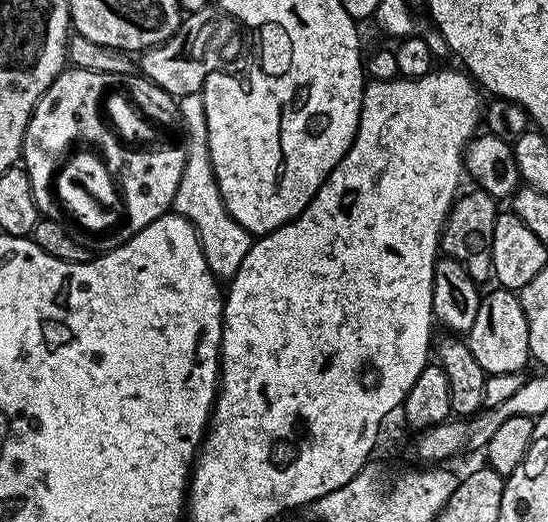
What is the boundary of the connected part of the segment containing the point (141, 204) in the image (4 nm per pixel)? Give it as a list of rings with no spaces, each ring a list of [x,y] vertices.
[[[71,67],[64,69],[53,81],[53,85],[39,99],[38,105],[30,117],[30,123],[26,127],[21,163],[30,179],[34,203],[38,207],[40,216],[44,218],[58,216],[59,207],[53,196],[53,182],[69,143],[75,140],[75,135],[85,137],[85,141],[89,141],[93,145],[103,143],[103,147],[107,147],[107,159],[111,159],[111,167],[115,167],[115,171],[119,171],[119,175],[123,175],[123,183],[129,181],[132,185],[151,183],[151,187],[147,187],[147,191],[138,191],[137,197],[133,201],[133,209],[137,212],[137,217],[141,217],[143,227],[154,221],[151,211],[155,211],[156,219],[168,214],[174,206],[177,185],[180,184],[187,156],[186,146],[171,147],[168,149],[167,155],[163,155],[163,151],[159,147],[139,147],[135,151],[133,140],[118,139],[107,127],[112,127],[115,131],[121,130],[127,123],[126,117],[119,115],[119,111],[115,107],[99,108],[102,95],[106,93],[107,87],[113,86],[114,83],[117,83],[116,76],[109,73],[92,73],[89,70],[77,70]]]

